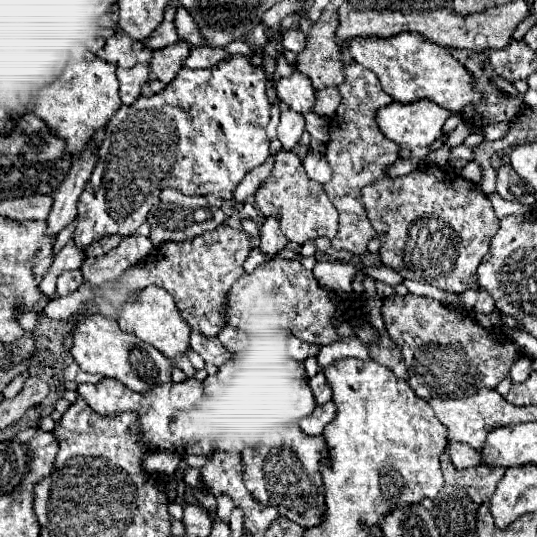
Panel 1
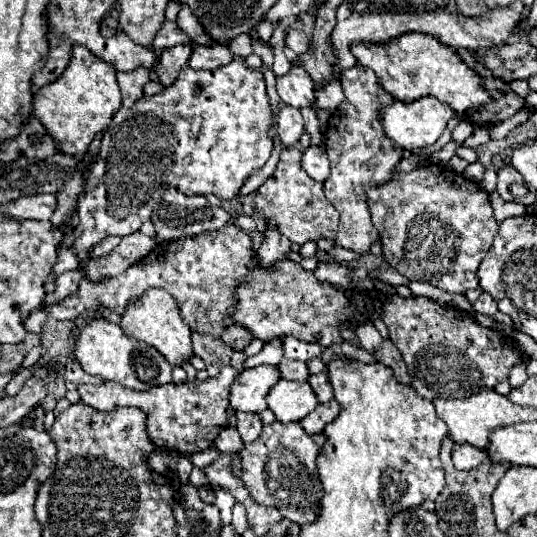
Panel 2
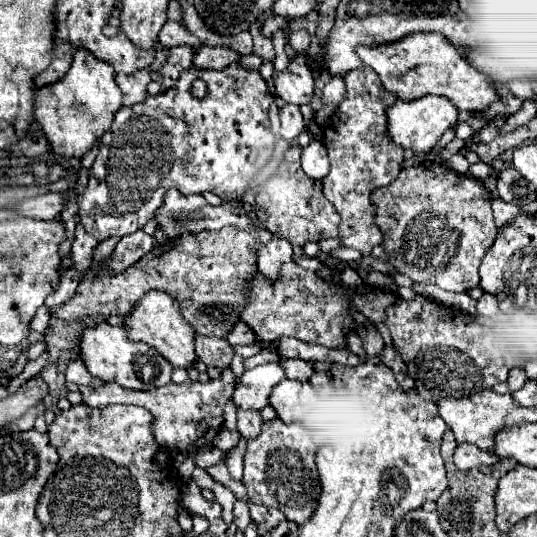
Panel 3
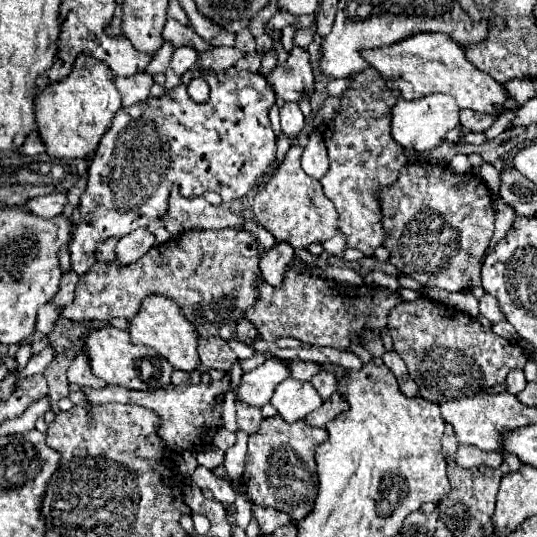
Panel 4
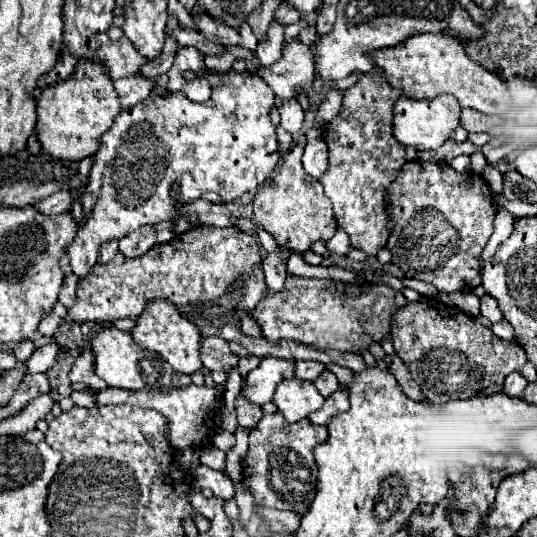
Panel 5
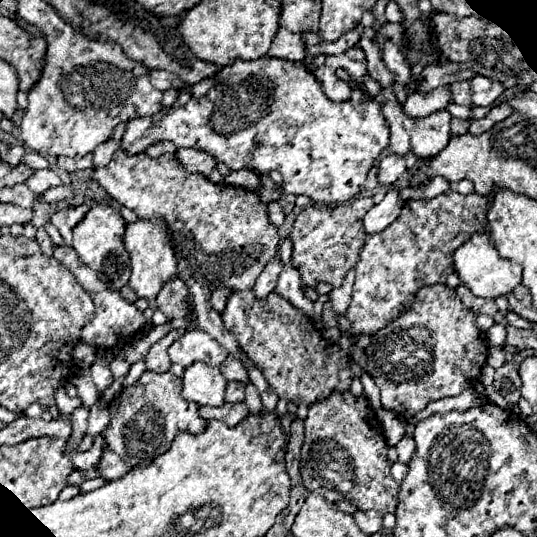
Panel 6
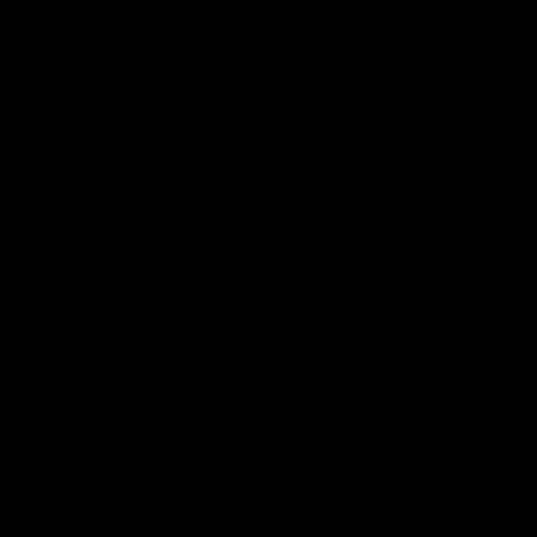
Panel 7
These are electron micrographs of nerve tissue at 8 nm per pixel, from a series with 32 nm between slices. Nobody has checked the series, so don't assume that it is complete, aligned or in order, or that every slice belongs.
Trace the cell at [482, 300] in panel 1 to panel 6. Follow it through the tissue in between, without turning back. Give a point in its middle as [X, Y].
[405, 448]

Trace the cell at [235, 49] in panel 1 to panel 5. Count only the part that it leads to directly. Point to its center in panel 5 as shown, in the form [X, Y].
[248, 40]

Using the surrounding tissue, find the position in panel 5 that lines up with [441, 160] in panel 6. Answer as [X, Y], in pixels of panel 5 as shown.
[322, 72]

